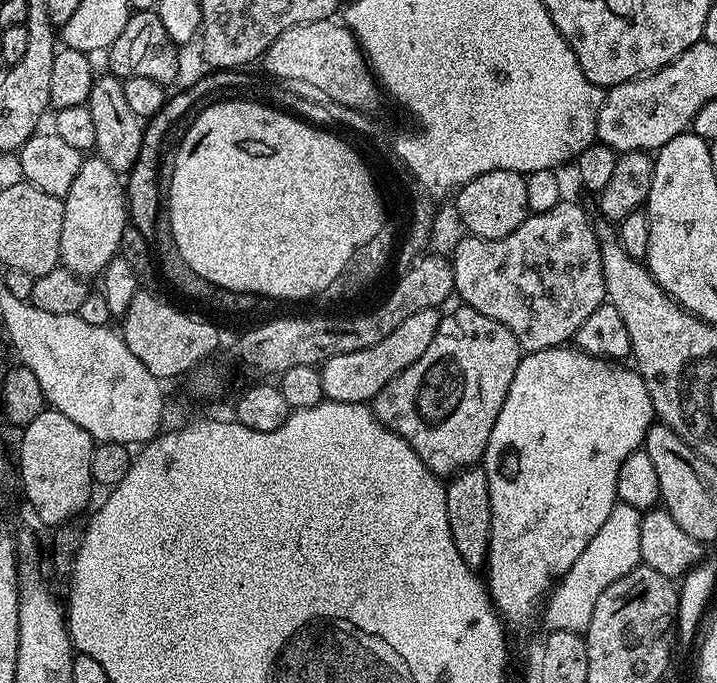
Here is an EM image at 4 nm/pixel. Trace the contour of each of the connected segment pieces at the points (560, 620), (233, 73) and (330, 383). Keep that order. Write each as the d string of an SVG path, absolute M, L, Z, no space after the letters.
M616 503L610 510L610 518L602 522L602 527L594 538L590 538L590 546L578 554L578 560L566 570L566 574L556 581L554 587L546 597L542 608L544 620L551 631L566 630L567 632L583 633L590 622L588 614L588 552L608 552L608 580L618 582L630 570L634 570L641 563L640 538L642 531L641 509L629 504Z
M212 70L209 73L209 76L194 81L189 88L184 88L181 92L174 93L173 96L171 93L161 108L144 124L144 137L142 138L142 146L138 150L138 158L134 162L134 166L126 173L128 219L131 227L138 230L138 234L149 238L155 237L156 221L162 216L162 180L160 184L159 172L160 143L163 142L164 135L171 130L172 123L182 119L184 115L187 117L197 105L211 97L208 96L211 92L216 98L244 98L255 93L252 91L256 88L256 80L248 73L248 70Z
M435 308L418 310L405 318L382 342L366 346L366 350L354 350L354 354L338 354L319 365L324 399L347 404L363 404L376 399L376 396L387 386L399 372L410 366L422 356L426 346L434 340L438 330L441 313Z

